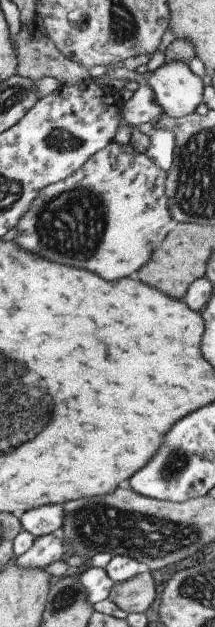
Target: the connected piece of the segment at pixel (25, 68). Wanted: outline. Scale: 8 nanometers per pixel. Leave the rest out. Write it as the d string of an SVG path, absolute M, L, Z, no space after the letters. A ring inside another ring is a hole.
M35 21L21 25L19 41L17 41L19 59L18 73L31 79L55 77L61 85L79 85L93 77L87 67L69 59L51 41L48 33L41 34Z

